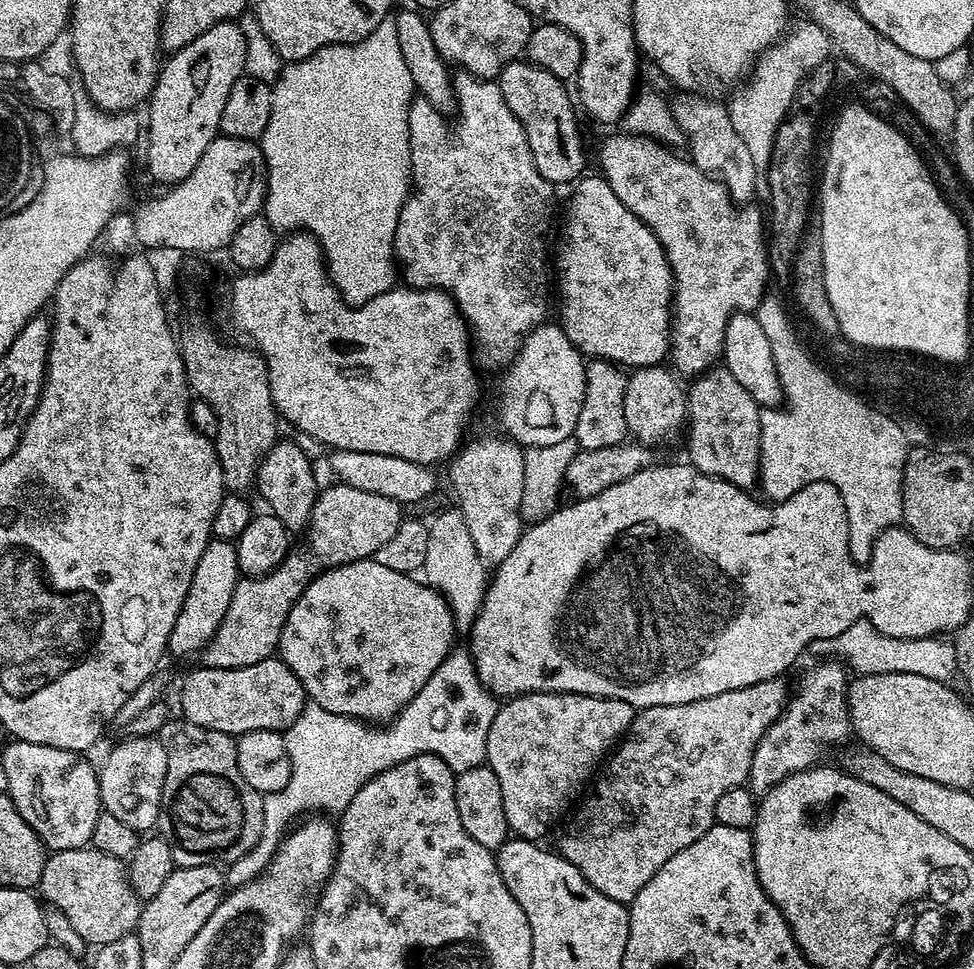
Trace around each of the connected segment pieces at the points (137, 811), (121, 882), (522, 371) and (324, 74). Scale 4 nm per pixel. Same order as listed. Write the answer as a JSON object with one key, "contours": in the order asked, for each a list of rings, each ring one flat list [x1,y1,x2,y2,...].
{"contours":[[[133,736,124,738,121,744,112,748,112,753,104,760,104,765,99,765,100,777,100,802,103,811,114,814,121,822,126,822,135,832,141,834,157,827,160,818,160,803,162,802,162,786,166,778,166,750,156,736]],[[91,846,52,852,44,861,38,892,45,901,48,899,47,903,51,907,62,910,62,914,66,914,66,919,72,923,74,931,84,939,85,945,88,946,114,942,117,938,135,933,136,923,140,921,142,901,128,880,125,861,110,858,110,854,102,854,102,850]],[[545,322,528,333,519,352,507,365,508,373,500,384,500,424,503,435,521,446,551,446,563,439,573,438,578,426,578,413,582,410,584,397,585,357,566,338,559,323]],[[389,18,384,20,366,38,362,38,358,42,354,42,353,44,331,44,322,50,318,50,314,54,310,54,306,58,285,63,280,72,280,76,277,77,275,83,271,85,271,89,272,101,270,102,270,122,266,122,266,130,261,134,258,141,260,152,264,155,264,171,266,173,266,187,264,189,264,206,262,214,272,223,272,227,276,229,277,233,291,234,301,230,311,232,312,237,316,239,319,251,322,253,322,264,328,273,328,279,331,280,332,285,340,292,340,297,342,297,344,303,347,304,348,307,361,308,363,304,369,304,371,300,378,298,378,294,389,292,397,281,398,261,394,255,396,250,394,234,396,233,396,227,398,226,400,211,402,210,404,203,408,201,408,193,412,187,412,159,410,158,410,150,412,147,410,146,410,130,408,129,408,111,410,110,410,106,414,99,414,89,412,86,412,79,410,78,410,70,406,70,406,61,402,58,402,50,398,50,398,32,396,30,395,19]]]}

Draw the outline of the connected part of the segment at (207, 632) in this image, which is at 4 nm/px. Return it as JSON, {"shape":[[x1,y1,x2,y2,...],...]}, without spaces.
{"shape":[[215,538,209,540,206,550,202,550,202,558,198,558,190,590,186,590,182,610,178,610,178,622,174,622,174,630,168,639,168,652,171,655,192,656,195,652,196,655,203,653,204,647,214,638,222,618,226,616,226,610,230,610,230,598,234,598,236,581,241,576,235,543]]}

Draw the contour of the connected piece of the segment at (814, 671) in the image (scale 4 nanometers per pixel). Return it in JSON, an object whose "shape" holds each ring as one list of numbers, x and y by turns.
{"shape":[[824,658,821,661,821,664,805,670,804,677,797,682,796,688,794,684,794,694,789,695,788,703,785,704,780,717,768,727,759,742,756,743,746,781,747,787,752,787,756,794,767,792,769,788,773,788,786,777,793,776,795,772,804,772,807,768,817,767,823,761,820,759,823,758,826,748,832,748,835,744,842,743,847,736,853,735,852,724,848,720,848,701,846,699,850,683,849,673,845,665,835,659]]}

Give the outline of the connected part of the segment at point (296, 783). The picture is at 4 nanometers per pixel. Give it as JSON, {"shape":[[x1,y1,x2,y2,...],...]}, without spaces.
{"shape":[[460,646,453,647,448,657,434,670,426,686,422,686,412,701,383,727,334,714,322,706,309,703,304,713,283,733,286,754,292,767,290,780,282,791,264,796,264,829,260,840,246,855,227,865,227,883,239,886,255,880,272,860,276,847,293,821,313,810,327,810,332,814,343,812,350,802,354,802,354,794,358,794,370,778,382,774,382,770,398,766,398,762,406,762,422,754,434,754,442,758,453,773,481,767,490,742,491,736,488,735,491,732,493,735,497,720,497,697,487,691,476,677,471,651]]}

